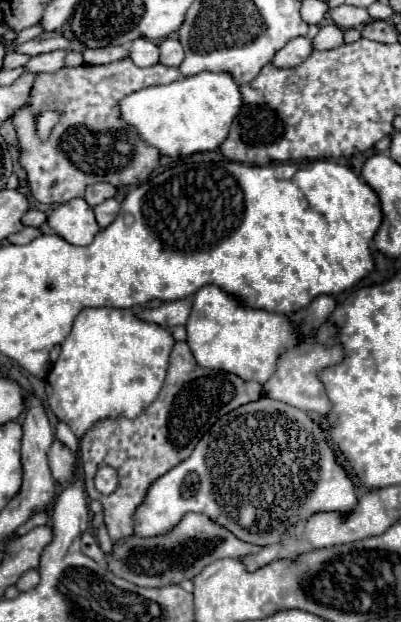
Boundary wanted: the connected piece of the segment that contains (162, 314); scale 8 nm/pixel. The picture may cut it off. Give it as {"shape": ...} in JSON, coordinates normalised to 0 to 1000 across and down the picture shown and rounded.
{"shape":[[[439,482],[439,486],[409,486],[399,495],[384,498],[349,498],[349,511],[379,521],[394,521],[404,527],[434,527],[459,524],[479,498],[479,482]]]}

